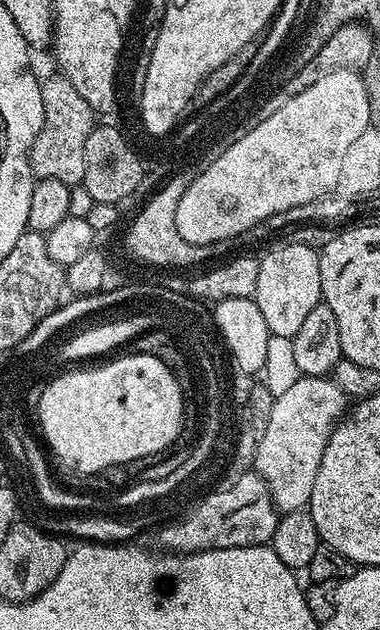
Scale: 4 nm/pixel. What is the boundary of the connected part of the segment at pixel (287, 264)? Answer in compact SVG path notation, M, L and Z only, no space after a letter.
M282 244L279 248L268 249L258 260L252 299L264 316L271 336L294 337L304 318L308 318L308 314L322 300L318 252L306 244Z

